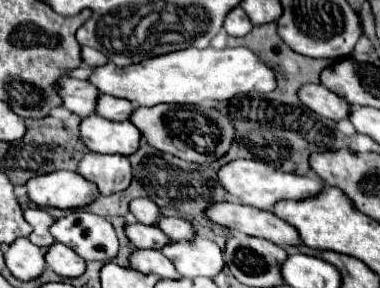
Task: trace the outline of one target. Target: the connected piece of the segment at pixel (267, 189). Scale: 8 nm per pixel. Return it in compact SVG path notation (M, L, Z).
M232 160L228 164L224 164L218 172L218 182L222 182L222 188L242 200L244 204L250 204L250 206L256 206L260 210L272 210L272 206L278 202L278 200L284 200L284 198L290 198L290 200L302 200L302 198L308 198L308 196L314 196L320 192L322 184L316 182L316 180L310 180L310 178L304 178L304 176L296 176L296 174L288 174L288 172L282 172L270 164L264 164L260 160Z

